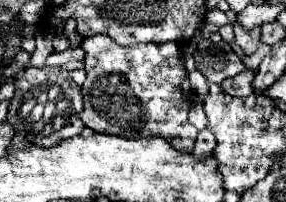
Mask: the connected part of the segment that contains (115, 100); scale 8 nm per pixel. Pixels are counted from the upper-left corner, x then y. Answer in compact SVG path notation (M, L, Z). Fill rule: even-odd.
M105 35L85 37L79 47L85 51L87 79L83 83L85 109L81 117L87 127L105 135L159 135L181 151L193 151L197 129L187 119L193 93L179 53L163 57L153 41L121 47Z

